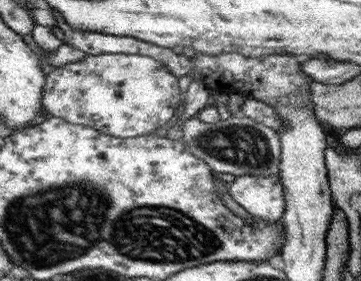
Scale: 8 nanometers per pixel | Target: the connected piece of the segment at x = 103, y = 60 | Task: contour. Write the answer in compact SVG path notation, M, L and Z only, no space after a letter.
M87 55L80 63L56 67L48 74L43 104L46 116L125 139L151 134L170 122L182 102L180 91L179 78L154 57Z

